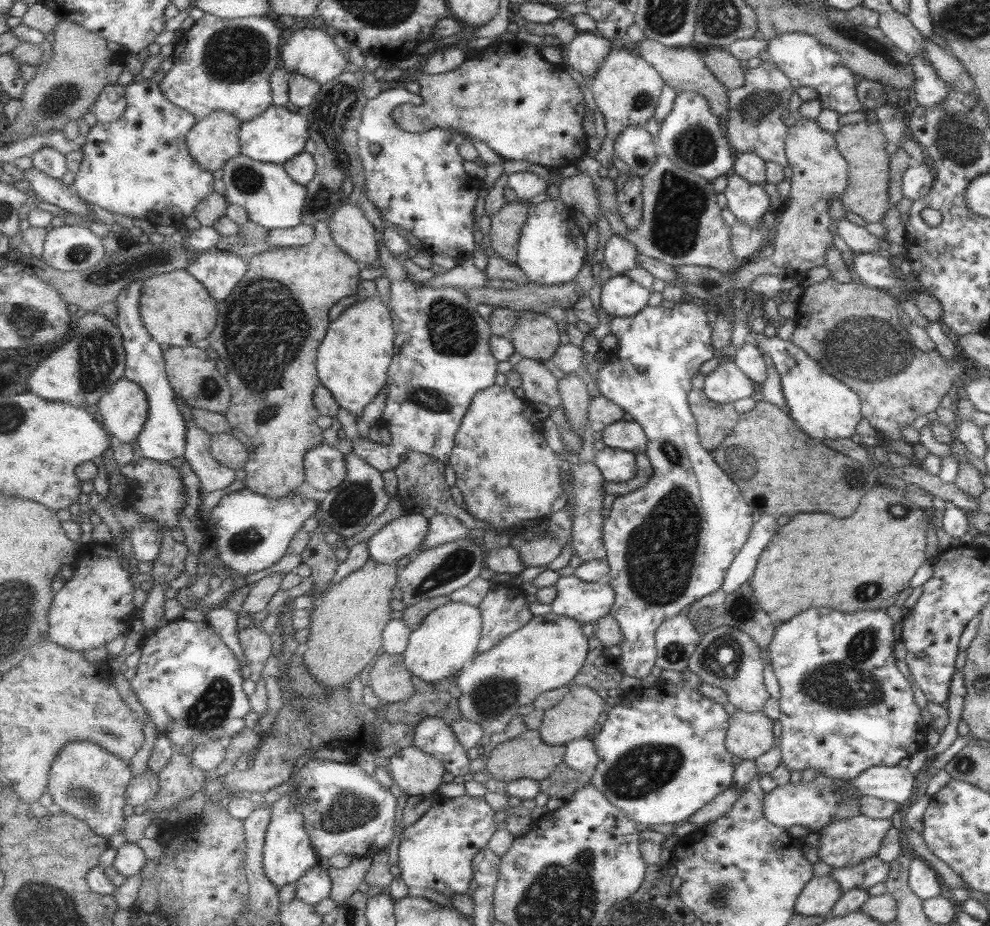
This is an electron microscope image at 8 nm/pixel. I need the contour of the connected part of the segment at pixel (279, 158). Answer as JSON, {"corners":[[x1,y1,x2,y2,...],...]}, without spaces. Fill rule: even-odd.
{"corners":[[271,104,263,115,241,124,241,153,253,157,253,160,283,165,307,148,309,137,309,122,301,113,291,112,283,105]]}

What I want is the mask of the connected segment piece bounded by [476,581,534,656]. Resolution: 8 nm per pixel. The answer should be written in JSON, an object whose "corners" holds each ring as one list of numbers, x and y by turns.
{"corners":[[510,581,493,584,478,607,484,617,484,627,476,656,483,652,489,652,497,644,501,644,501,640,512,635,513,632,520,631,534,617,531,612,531,602,527,600,527,594,523,592,521,586,513,585]]}

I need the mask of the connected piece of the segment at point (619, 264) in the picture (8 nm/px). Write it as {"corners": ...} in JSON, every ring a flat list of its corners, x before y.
{"corners":[[612,235,604,246,603,265,614,271,617,275,639,268,639,247,631,243,629,239,622,238,619,235]]}

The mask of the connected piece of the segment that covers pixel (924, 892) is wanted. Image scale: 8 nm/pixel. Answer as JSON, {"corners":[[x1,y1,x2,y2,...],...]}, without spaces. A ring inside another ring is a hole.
{"corners":[[911,857,908,865,908,886,921,901,939,895,941,888,938,881,934,870,921,858]]}

